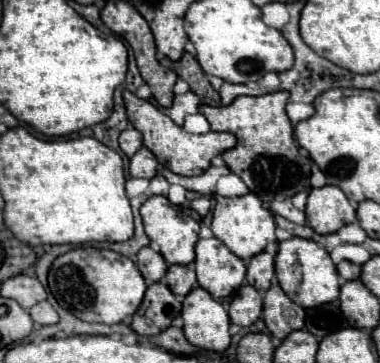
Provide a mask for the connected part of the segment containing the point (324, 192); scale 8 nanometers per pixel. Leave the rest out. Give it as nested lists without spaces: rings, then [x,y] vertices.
[[[335,185],[311,189],[307,197],[305,215],[309,227],[321,235],[335,233],[343,225],[353,223],[357,219],[353,205],[345,197],[345,193]]]

